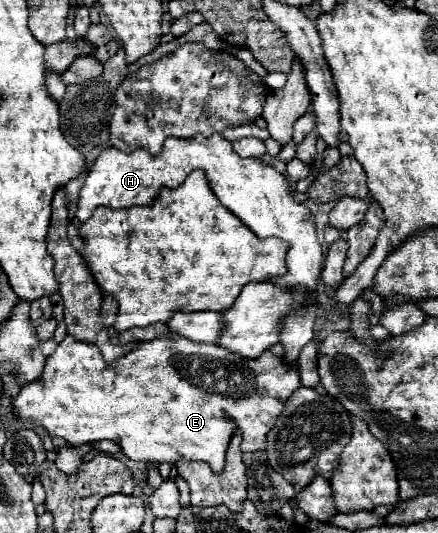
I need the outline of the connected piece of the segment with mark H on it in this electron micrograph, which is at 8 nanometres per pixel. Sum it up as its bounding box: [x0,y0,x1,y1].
[76,134,350,366]

